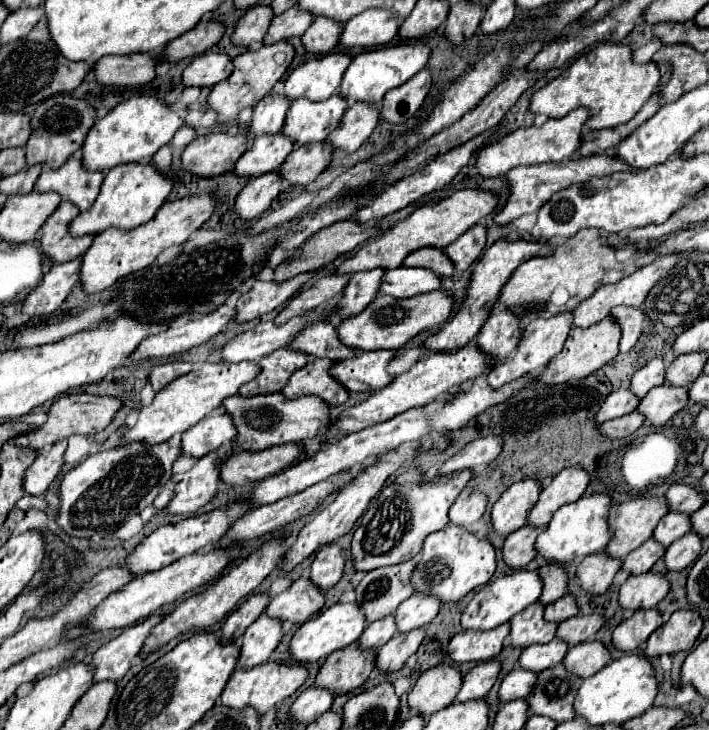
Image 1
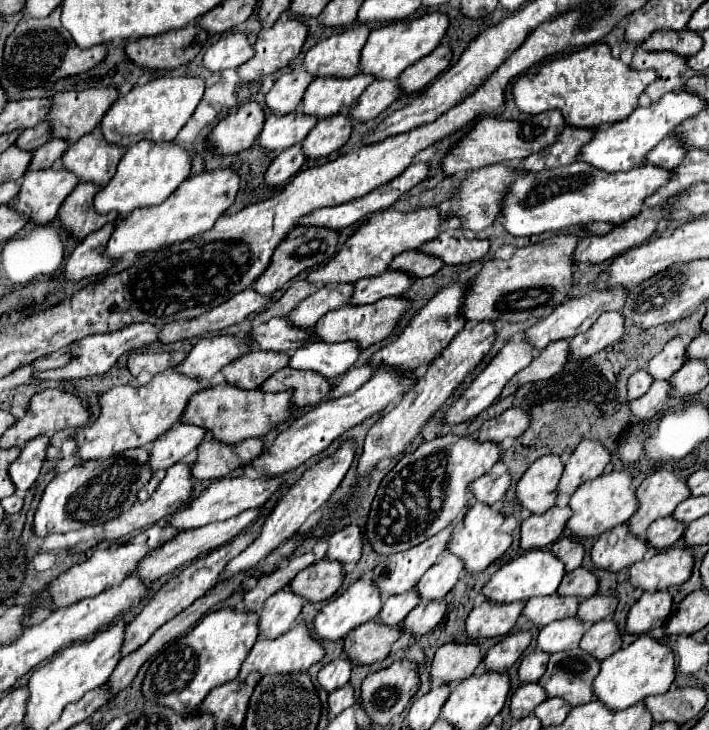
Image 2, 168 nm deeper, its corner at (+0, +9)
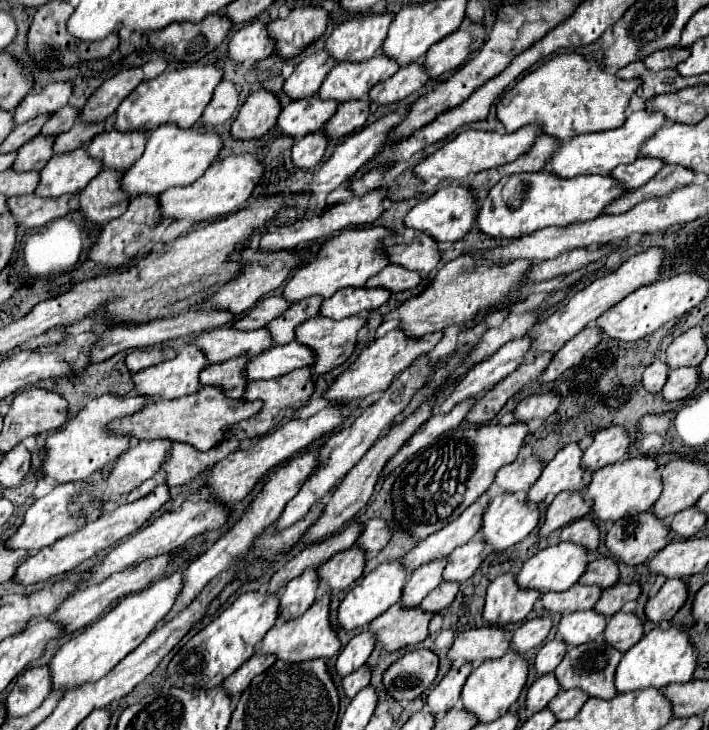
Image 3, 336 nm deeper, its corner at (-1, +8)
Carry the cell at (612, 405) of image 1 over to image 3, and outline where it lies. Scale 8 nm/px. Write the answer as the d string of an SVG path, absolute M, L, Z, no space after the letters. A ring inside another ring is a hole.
M656 360L654 364L650 364L644 370L644 378L642 378L644 388L648 388L648 392L660 392L668 380L668 372L670 372L670 368L666 362Z

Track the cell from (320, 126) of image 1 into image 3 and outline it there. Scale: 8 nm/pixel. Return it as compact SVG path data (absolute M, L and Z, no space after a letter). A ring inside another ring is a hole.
M376 54L366 62L338 62L326 76L320 98L322 100L364 100L374 84L386 80L398 72L400 64L384 54Z

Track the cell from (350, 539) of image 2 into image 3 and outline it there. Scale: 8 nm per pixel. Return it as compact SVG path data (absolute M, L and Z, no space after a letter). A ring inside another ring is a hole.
M374 518L364 524L364 532L362 532L360 540L356 542L356 546L366 550L368 556L374 556L390 542L390 538L392 538L392 530L388 528L388 522Z

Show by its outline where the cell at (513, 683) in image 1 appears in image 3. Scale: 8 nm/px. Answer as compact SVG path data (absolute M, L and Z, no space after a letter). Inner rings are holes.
M564 640L546 642L540 648L536 662L534 662L538 674L542 676L542 674L548 674L548 672L554 672L554 668L560 664L560 660L566 656L566 652L568 652L568 644Z

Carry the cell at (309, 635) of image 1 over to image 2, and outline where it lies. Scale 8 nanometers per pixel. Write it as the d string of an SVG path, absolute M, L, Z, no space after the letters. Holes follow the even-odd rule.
M361 579L331 599L315 617L313 633L321 641L339 641L381 611L383 599L371 579Z

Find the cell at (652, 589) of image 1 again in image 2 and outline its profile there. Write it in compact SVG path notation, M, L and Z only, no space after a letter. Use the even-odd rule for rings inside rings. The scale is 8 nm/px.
M671 547L629 567L629 583L645 593L655 593L689 579L693 555L689 549Z

